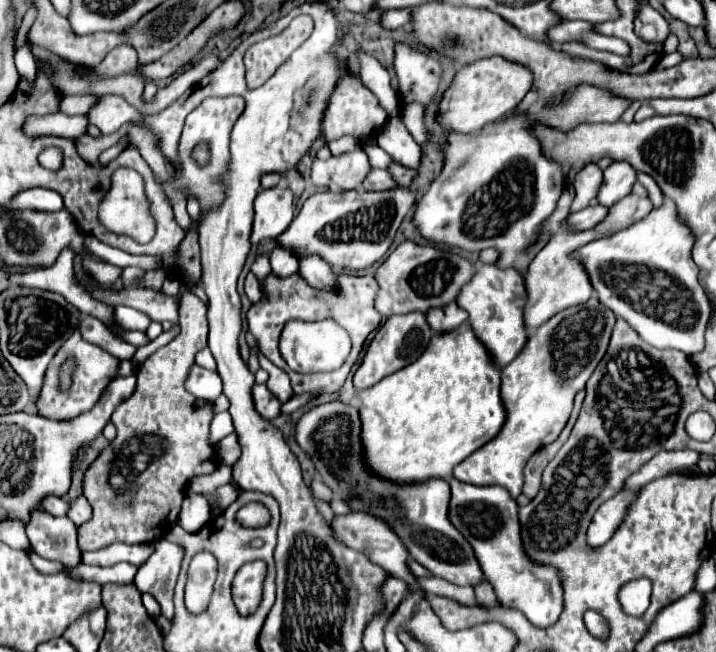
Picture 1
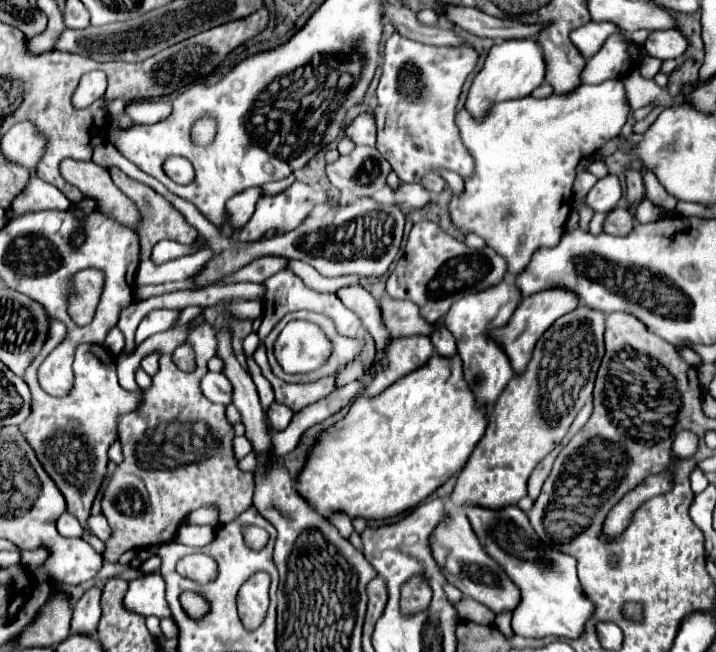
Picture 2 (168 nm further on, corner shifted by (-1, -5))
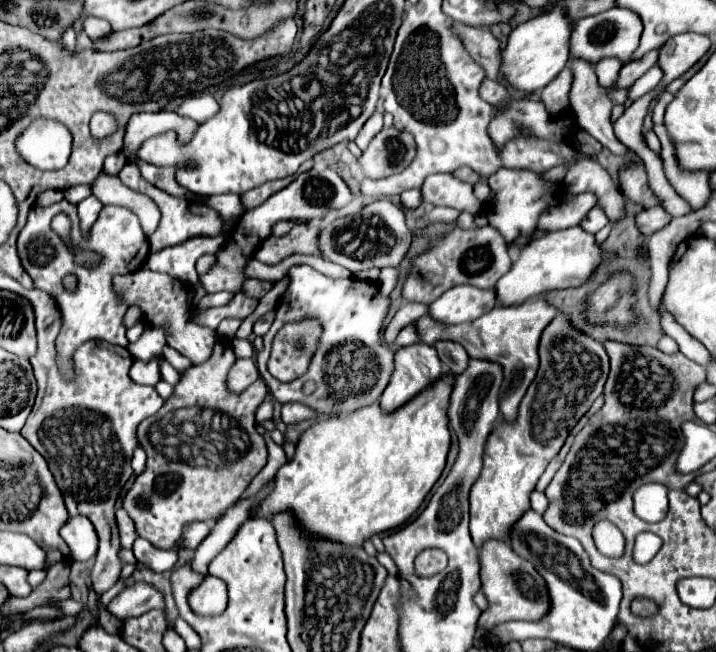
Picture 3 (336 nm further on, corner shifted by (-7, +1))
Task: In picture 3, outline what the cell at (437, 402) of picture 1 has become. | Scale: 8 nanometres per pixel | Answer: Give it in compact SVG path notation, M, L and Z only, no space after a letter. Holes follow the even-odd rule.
M447 372L395 412L383 412L379 404L371 404L347 416L319 420L303 432L299 442L301 446L297 444L295 450L295 458L279 468L273 490L255 508L255 516L263 514L265 518L271 518L273 512L291 510L297 514L297 520L301 518L301 526L305 530L359 546L373 534L401 526L417 512L445 468L451 448L447 410L453 386L455 374Z

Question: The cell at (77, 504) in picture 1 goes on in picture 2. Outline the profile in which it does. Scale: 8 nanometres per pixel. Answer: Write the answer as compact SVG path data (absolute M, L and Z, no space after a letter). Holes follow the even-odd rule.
M99 514L99 516L91 516L89 518L89 528L91 528L91 532L99 538L99 540L107 540L107 538L111 538L111 526L109 526L109 522L107 522L107 518L103 516L103 514Z

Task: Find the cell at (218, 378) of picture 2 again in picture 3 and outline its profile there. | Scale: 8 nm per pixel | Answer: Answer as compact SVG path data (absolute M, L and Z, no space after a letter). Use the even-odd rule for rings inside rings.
M247 358L247 360L237 360L237 362L231 366L225 384L227 384L227 388L229 388L231 394L241 394L241 392L245 392L245 388L249 388L249 384L253 384L257 378L259 378L259 372L257 372L257 368L255 368L255 362L253 362L251 358Z

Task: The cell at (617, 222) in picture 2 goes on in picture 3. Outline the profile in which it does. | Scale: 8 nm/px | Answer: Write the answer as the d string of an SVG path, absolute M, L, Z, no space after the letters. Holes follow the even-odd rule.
M653 206L653 208L643 208L637 216L635 216L635 224L639 228L639 232L649 240L649 236L657 230L661 230L663 226L667 226L671 220L671 216L661 208L661 206Z

